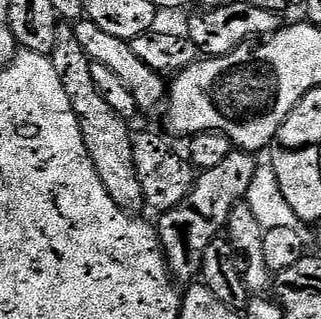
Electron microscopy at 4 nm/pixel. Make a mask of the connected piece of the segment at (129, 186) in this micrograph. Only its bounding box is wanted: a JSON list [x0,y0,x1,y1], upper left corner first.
[51,37,142,209]

